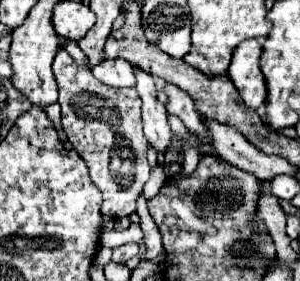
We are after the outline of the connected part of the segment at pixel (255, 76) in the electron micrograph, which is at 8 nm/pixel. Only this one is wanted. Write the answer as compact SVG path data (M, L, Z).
M245 40L233 50L231 64L227 68L229 80L239 90L243 102L249 108L261 108L265 102L265 80L259 70L261 46L257 40Z

